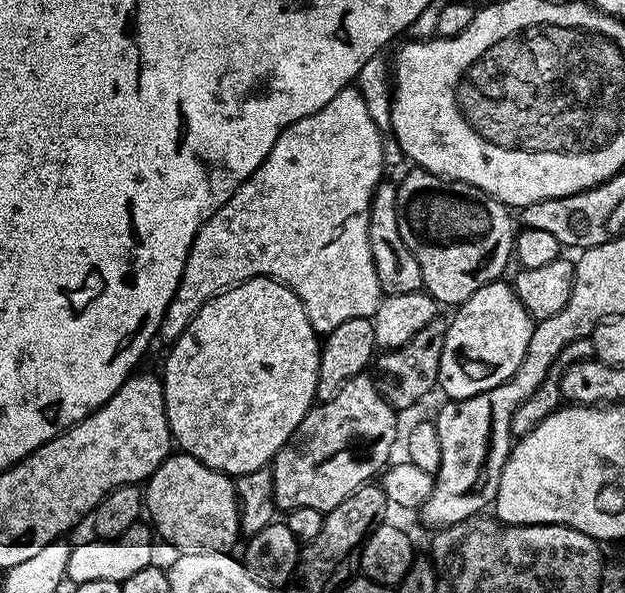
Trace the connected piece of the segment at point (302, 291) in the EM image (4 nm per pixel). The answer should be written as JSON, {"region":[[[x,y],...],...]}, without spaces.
{"region":[[[355,88],[337,92],[337,96],[333,96],[333,100],[329,100],[329,104],[325,104],[325,108],[313,112],[313,116],[305,116],[286,126],[277,136],[269,156],[265,156],[262,164],[241,183],[237,192],[233,192],[233,196],[229,196],[227,203],[197,232],[189,256],[185,260],[185,268],[181,272],[177,292],[173,296],[173,300],[169,300],[169,308],[165,308],[165,316],[159,325],[158,337],[164,338],[164,343],[167,344],[176,342],[181,336],[181,332],[185,332],[185,328],[193,320],[193,316],[197,316],[197,312],[210,298],[214,298],[222,290],[227,290],[239,282],[248,282],[250,278],[273,278],[282,286],[289,287],[297,296],[297,300],[301,300],[301,304],[305,308],[305,316],[309,316],[309,324],[313,324],[316,335],[319,336],[326,336],[329,332],[333,332],[333,328],[345,324],[345,320],[374,319],[381,301],[381,291],[377,280],[377,268],[373,264],[373,252],[369,248],[369,212],[375,190],[385,178],[385,174],[383,174],[383,172],[385,173],[383,139],[384,135],[380,131],[379,123],[375,122],[373,116],[370,115],[365,100]]]}

